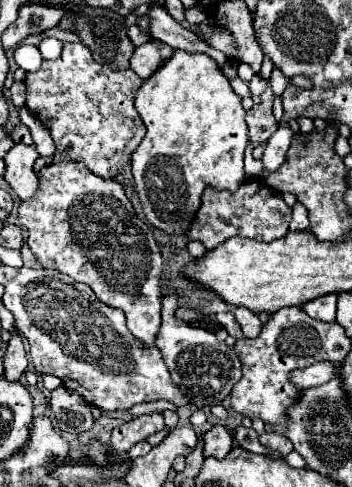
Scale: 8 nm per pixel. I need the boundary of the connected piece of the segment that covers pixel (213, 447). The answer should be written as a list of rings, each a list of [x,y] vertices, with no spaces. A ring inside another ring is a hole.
[[[213,426],[205,434],[203,456],[213,456],[213,458],[221,460],[231,448],[233,448],[233,436],[225,426]]]

